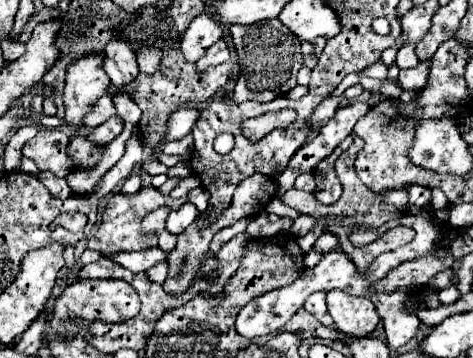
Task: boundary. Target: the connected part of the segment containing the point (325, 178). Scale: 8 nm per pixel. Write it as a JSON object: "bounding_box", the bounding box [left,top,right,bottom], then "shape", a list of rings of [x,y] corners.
{"bounding_box":[314,136,352,204],"shape":[[[348,136],[338,148],[334,148],[334,152],[330,156],[326,156],[326,160],[320,160],[318,168],[314,170],[314,178],[316,178],[316,190],[314,190],[314,196],[318,202],[322,204],[334,204],[340,194],[342,194],[342,186],[336,178],[336,172],[334,172],[334,162],[336,158],[352,144],[352,136]]]}

